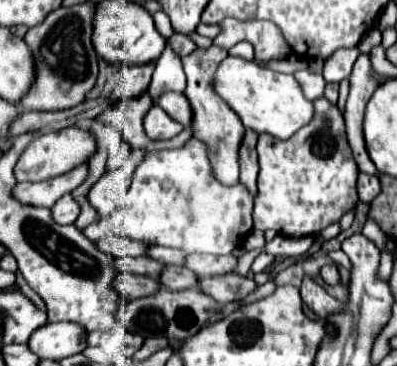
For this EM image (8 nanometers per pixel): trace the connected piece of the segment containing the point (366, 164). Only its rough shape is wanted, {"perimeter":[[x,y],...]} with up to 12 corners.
{"perimeter":[[361,54],[349,78],[347,140],[361,172],[377,168],[365,152],[361,116],[379,86],[371,58]]}

